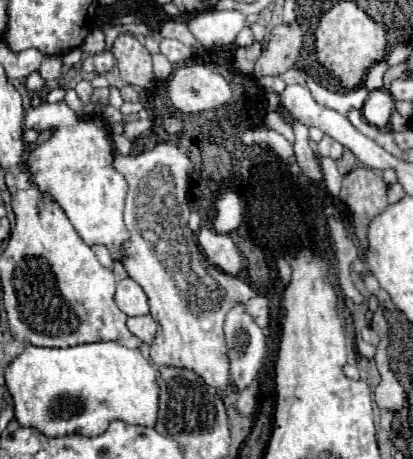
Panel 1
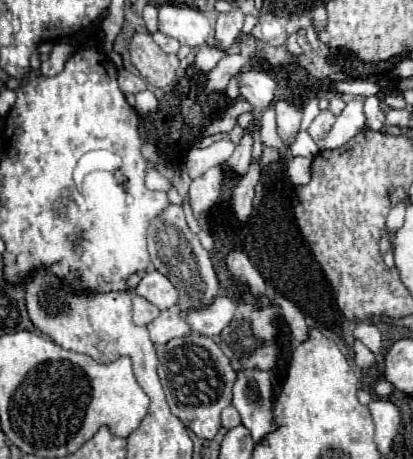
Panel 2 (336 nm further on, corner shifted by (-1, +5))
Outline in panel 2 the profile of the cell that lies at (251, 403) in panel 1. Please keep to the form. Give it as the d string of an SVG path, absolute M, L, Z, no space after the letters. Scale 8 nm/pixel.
M233 405L225 407L223 413L221 413L221 425L223 425L225 429L233 429L233 427L237 427L239 423L241 423L241 417L239 417L237 409L235 409Z

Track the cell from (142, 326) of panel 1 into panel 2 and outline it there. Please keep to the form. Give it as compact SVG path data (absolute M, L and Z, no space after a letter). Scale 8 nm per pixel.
M133 295L133 323L147 325L159 315L159 309L153 307L147 299L141 299L139 295Z

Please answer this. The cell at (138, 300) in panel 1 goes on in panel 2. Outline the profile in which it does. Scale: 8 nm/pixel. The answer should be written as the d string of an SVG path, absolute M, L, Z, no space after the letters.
M155 269L143 275L141 283L135 287L135 293L157 305L161 311L177 305L179 301L179 289Z

